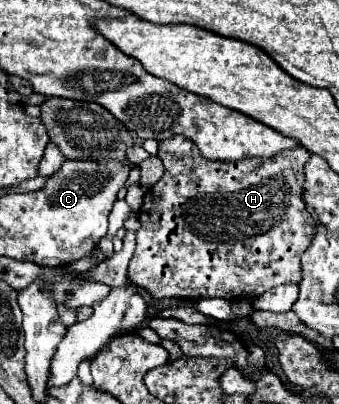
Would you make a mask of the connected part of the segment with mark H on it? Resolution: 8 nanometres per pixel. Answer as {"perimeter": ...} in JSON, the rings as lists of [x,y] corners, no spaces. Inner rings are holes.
{"perimeter":[[[171,137],[159,143],[157,157],[165,165],[163,177],[145,193],[139,209],[141,227],[137,235],[137,249],[129,263],[129,279],[145,287],[155,299],[189,297],[189,299],[243,299],[261,295],[283,283],[301,283],[301,253],[309,247],[317,231],[315,219],[305,205],[305,165],[309,151],[297,145],[271,159],[243,159],[243,161],[205,161],[187,137]]]}

